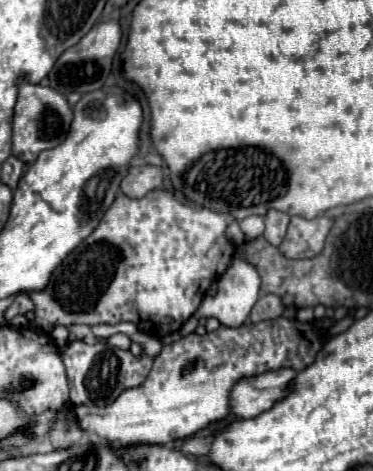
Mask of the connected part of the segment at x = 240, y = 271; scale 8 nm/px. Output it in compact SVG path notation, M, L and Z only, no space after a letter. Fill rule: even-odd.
M243 259L231 261L227 271L217 281L217 295L207 295L195 317L215 317L227 327L239 327L249 317L259 299L259 273Z

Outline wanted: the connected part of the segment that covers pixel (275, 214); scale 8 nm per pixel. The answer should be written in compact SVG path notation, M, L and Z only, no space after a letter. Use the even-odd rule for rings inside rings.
M269 211L265 215L265 233L263 237L271 243L271 245L279 245L287 233L287 225L289 225L289 215L283 211Z

